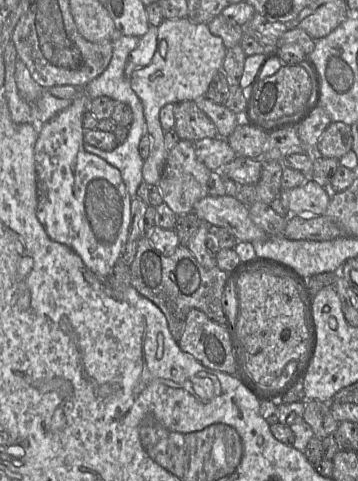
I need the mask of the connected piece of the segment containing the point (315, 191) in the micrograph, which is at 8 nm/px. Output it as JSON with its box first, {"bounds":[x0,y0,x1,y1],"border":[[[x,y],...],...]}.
{"bounds":[279,178,331,215],"border":[[[308,178],[302,185],[280,191],[279,198],[291,215],[324,215],[331,197],[325,189]]]}

